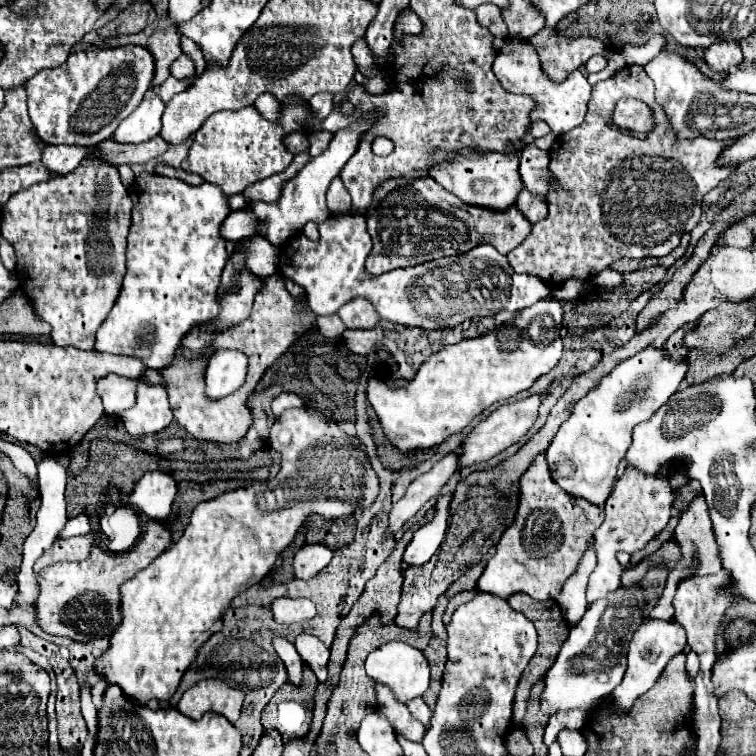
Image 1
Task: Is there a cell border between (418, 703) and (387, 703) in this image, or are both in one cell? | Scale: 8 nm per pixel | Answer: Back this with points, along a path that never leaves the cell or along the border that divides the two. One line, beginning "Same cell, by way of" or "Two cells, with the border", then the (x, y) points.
Two cells, with the border (406, 703), (407, 708), (409, 708), (409, 710), (411, 711), (411, 714), (417, 720), (419, 720), (420, 723), (423, 723), (424, 727), (426, 727)

